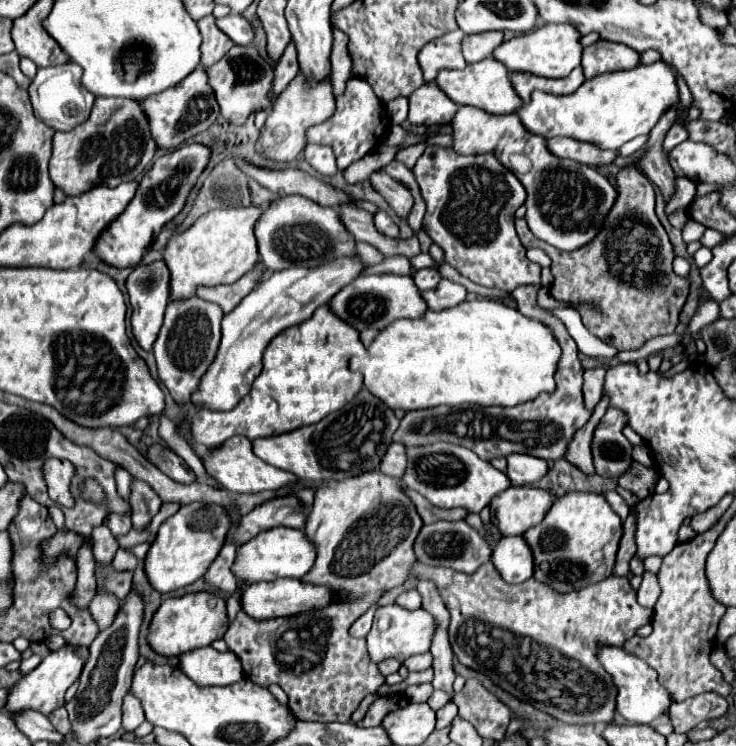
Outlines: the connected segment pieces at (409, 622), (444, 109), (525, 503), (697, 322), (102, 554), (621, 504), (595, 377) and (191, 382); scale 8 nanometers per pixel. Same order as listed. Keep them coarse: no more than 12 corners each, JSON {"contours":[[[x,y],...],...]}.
{"contours":[[[380,606],[366,636],[370,660],[404,662],[430,650],[434,618]],[[432,82],[408,96],[416,126],[450,122],[454,104]],[[510,486],[490,502],[502,536],[540,524],[554,494]],[[708,300],[692,317],[688,332],[719,319],[719,304]],[[106,526],[92,532],[94,558],[108,564],[118,550]],[[616,490],[603,496],[624,522],[630,508]],[[606,368],[584,372],[584,404],[592,412],[604,394]],[[172,300],[152,352],[188,404],[216,356],[220,306]]]}

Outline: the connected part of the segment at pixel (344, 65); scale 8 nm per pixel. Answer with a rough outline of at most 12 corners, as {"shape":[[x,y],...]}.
{"shape":[[334,30],[332,88],[340,96],[350,74],[344,32]]}

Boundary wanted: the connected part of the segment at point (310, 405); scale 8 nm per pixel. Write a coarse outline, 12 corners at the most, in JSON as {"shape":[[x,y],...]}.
{"shape":[[330,306],[280,332],[232,412],[200,410],[218,448],[316,424],[362,388],[356,328]]}

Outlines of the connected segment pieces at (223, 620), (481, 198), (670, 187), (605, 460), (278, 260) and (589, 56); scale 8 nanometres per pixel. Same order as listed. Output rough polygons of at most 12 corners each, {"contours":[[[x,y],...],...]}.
{"contours":[[[212,592],[166,598],[148,626],[164,658],[210,646],[228,628]],[[426,146],[422,230],[474,284],[538,286],[514,212],[526,192],[494,156]],[[670,108],[650,132],[640,160],[646,178],[660,190],[664,204],[674,194],[674,172],[662,140],[674,124]],[[608,408],[592,442],[596,472],[620,476],[632,464],[628,416]],[[302,196],[268,204],[256,224],[272,270],[358,256],[334,208]],[[598,40],[584,48],[586,78],[640,64],[626,44]]]}

